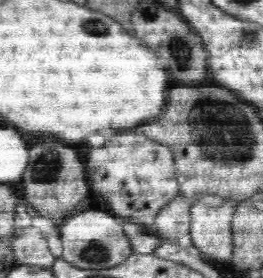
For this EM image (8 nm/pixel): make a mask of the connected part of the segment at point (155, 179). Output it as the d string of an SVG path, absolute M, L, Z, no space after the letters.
M132 130L126 134L115 134L100 148L92 148L90 160L88 160L88 172L90 182L94 182L94 188L98 188L98 194L106 199L106 209L110 212L132 221L154 225L161 208L175 195L180 193L180 184L176 174L176 161L169 146L158 141L150 140L144 133L136 134Z

